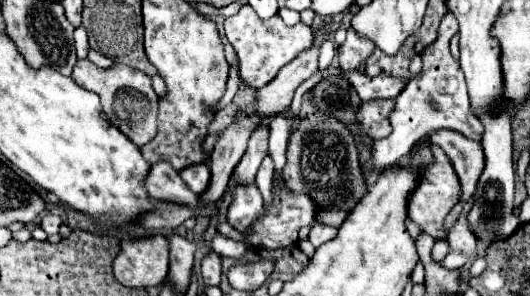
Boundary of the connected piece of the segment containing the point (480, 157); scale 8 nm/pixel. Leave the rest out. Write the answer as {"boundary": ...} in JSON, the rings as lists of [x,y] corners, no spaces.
{"boundary":[[[448,128],[430,132],[428,140],[438,144],[446,152],[446,156],[450,158],[450,162],[460,178],[460,186],[462,186],[460,202],[456,204],[456,208],[452,208],[452,212],[444,220],[444,232],[448,234],[452,224],[456,224],[456,220],[460,218],[464,204],[470,200],[470,196],[476,190],[476,182],[484,168],[484,152],[478,142],[466,138],[464,134],[460,134],[456,130],[448,130]]]}

